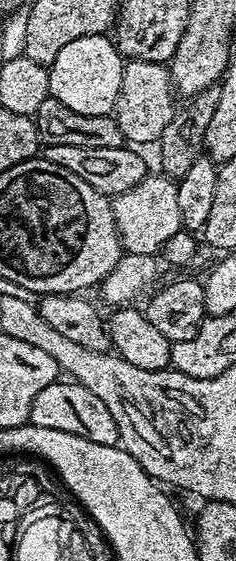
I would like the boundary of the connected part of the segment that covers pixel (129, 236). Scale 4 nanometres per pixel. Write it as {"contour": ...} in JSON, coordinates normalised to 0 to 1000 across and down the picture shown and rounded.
{"contour":[[[623,310],[547,340],[475,351],[487,403],[513,421],[513,440],[530,449],[627,456],[678,451],[691,435],[746,412],[771,408],[746,326],[695,310],[661,312]]]}

